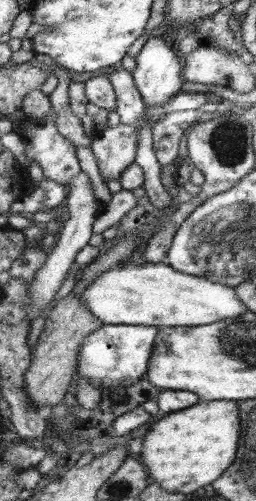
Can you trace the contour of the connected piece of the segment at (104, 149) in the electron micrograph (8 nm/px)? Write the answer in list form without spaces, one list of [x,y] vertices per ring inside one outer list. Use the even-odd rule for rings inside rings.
[[[118,124],[100,130],[91,142],[98,168],[105,179],[118,179],[137,155],[137,127]]]

